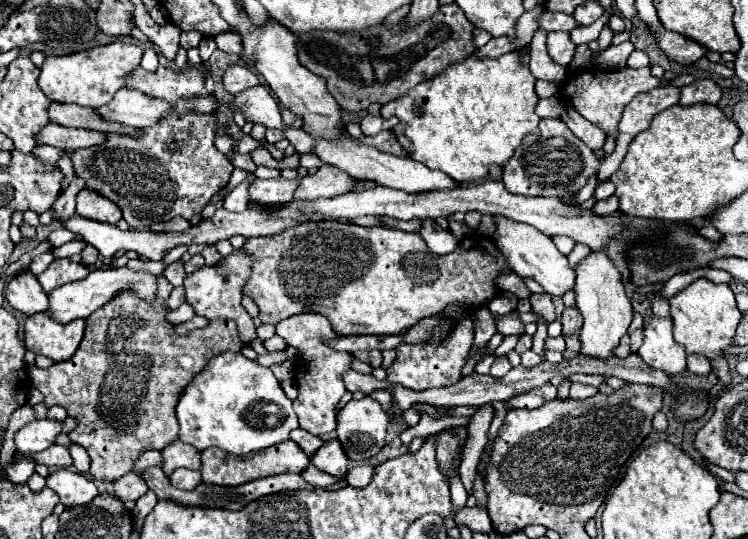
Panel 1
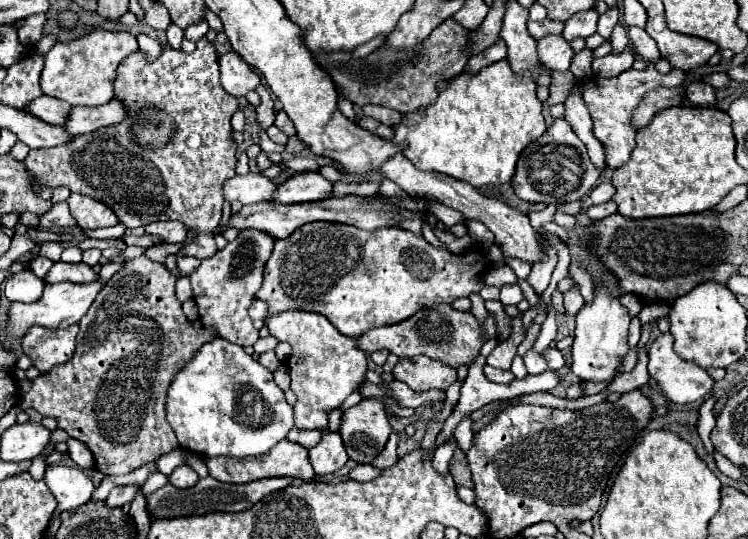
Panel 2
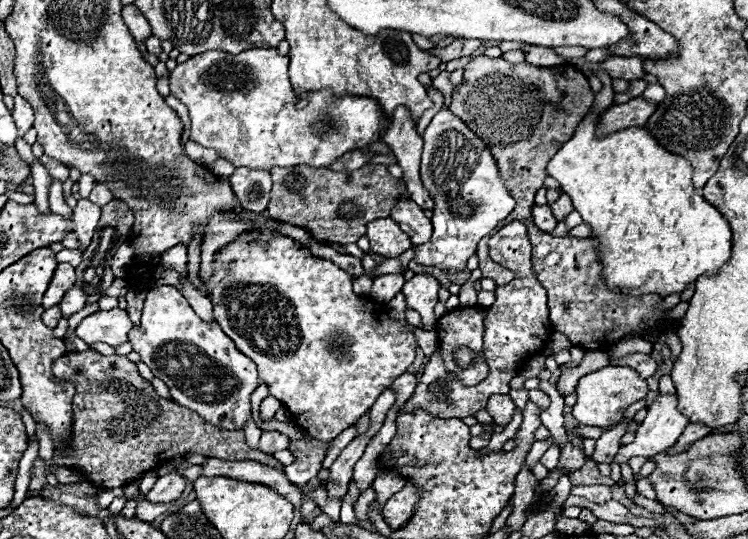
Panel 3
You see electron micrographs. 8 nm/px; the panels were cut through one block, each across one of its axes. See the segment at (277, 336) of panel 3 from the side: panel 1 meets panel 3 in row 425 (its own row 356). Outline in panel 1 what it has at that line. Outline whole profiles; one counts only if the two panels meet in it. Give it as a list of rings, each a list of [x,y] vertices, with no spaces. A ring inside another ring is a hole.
[[[296,314],[292,318],[276,324],[276,334],[288,342],[288,346],[296,348],[298,360],[294,364],[294,382],[298,388],[298,398],[294,400],[294,412],[300,420],[300,428],[322,436],[336,428],[334,408],[344,396],[344,374],[352,370],[354,356],[348,352],[338,352],[328,346],[328,342],[338,340],[338,334],[332,330],[330,322],[320,314]]]

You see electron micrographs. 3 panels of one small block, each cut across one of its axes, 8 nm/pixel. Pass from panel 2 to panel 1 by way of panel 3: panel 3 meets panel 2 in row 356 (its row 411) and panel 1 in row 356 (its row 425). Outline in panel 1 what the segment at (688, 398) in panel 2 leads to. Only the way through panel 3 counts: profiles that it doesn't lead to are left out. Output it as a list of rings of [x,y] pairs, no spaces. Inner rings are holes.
[[[652,318],[652,322],[644,328],[644,342],[638,354],[650,368],[664,370],[670,376],[682,376],[688,372],[686,352],[672,338],[670,318]]]

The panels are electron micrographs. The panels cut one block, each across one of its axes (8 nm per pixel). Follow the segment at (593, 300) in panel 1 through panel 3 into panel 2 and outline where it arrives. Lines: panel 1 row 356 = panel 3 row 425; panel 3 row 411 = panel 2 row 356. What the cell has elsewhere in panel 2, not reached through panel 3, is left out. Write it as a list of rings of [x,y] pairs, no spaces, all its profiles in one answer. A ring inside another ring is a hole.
[[[604,290],[594,292],[594,302],[584,304],[576,314],[576,338],[572,344],[572,372],[580,380],[590,382],[612,382],[620,374],[620,364],[628,354],[628,310],[618,302],[618,298],[608,296]]]

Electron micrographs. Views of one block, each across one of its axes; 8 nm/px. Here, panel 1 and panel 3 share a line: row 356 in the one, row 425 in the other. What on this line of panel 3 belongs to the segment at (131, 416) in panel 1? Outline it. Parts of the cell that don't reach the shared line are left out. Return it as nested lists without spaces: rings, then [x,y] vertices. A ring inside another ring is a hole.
[[[94,350],[66,352],[66,356],[60,356],[52,364],[52,370],[54,370],[56,378],[68,380],[76,386],[76,394],[72,400],[72,414],[74,414],[72,436],[70,436],[72,444],[66,444],[70,448],[70,454],[62,458],[58,454],[58,450],[54,450],[52,464],[46,464],[42,458],[36,458],[34,466],[32,466],[30,488],[26,492],[26,498],[38,496],[42,492],[42,488],[46,486],[46,476],[54,474],[54,466],[64,466],[64,468],[72,468],[72,470],[76,468],[76,470],[84,472],[84,476],[100,490],[112,490],[112,488],[126,486],[126,484],[138,480],[144,472],[150,472],[164,462],[170,462],[174,458],[184,458],[188,454],[202,454],[202,456],[220,458],[220,460],[256,460],[264,466],[284,468],[284,464],[278,462],[274,456],[258,452],[258,450],[250,450],[246,446],[244,432],[220,430],[220,428],[204,422],[200,416],[196,416],[196,412],[158,396],[154,392],[154,388],[150,386],[150,382],[138,376],[136,364],[130,362],[126,356],[102,356]]]

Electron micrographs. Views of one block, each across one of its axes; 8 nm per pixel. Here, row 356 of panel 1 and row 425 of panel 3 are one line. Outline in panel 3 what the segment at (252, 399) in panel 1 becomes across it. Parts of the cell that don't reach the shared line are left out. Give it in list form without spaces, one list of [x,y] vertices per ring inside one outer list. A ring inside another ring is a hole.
[[[160,286],[148,292],[142,320],[128,332],[128,342],[132,344],[134,352],[140,354],[140,360],[150,366],[152,374],[168,386],[172,402],[200,414],[208,424],[214,424],[222,430],[244,430],[252,416],[250,396],[260,384],[256,376],[256,364],[244,356],[232,344],[232,340],[228,340],[218,322],[204,322],[176,288]]]

